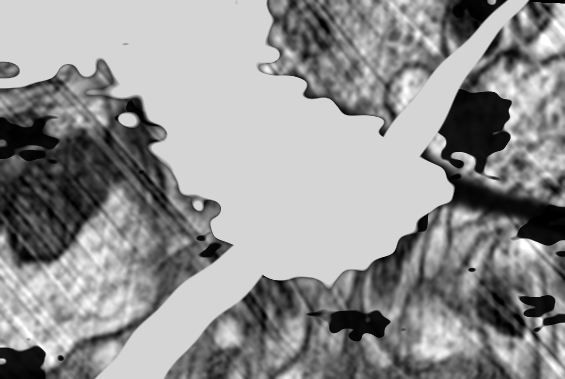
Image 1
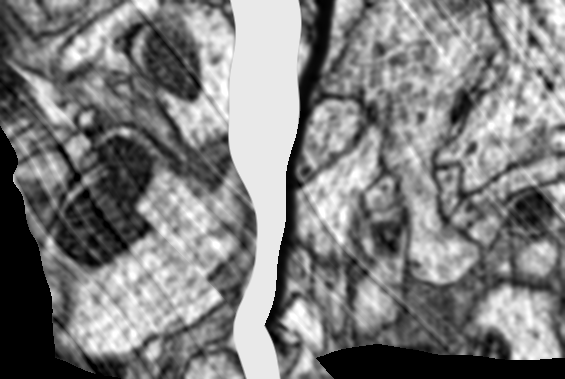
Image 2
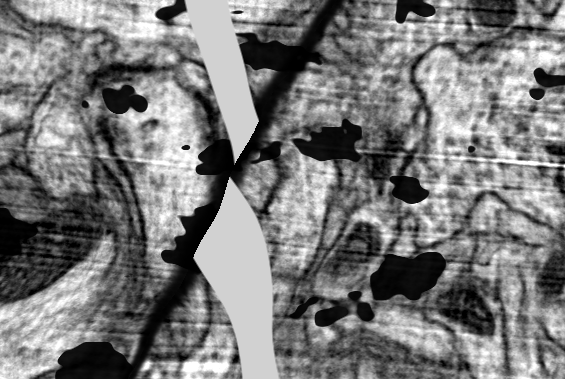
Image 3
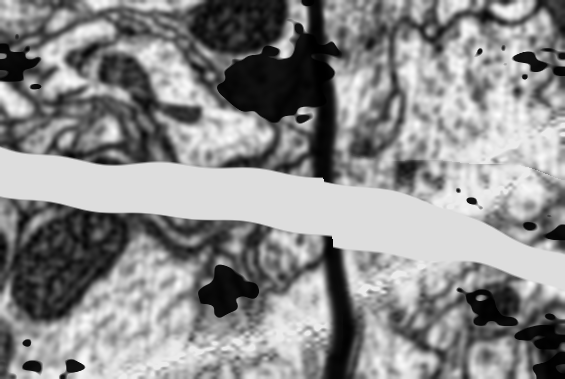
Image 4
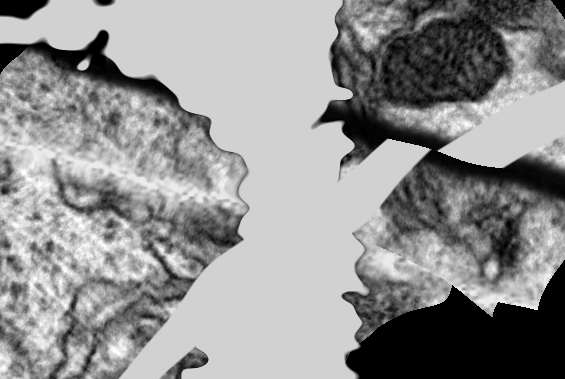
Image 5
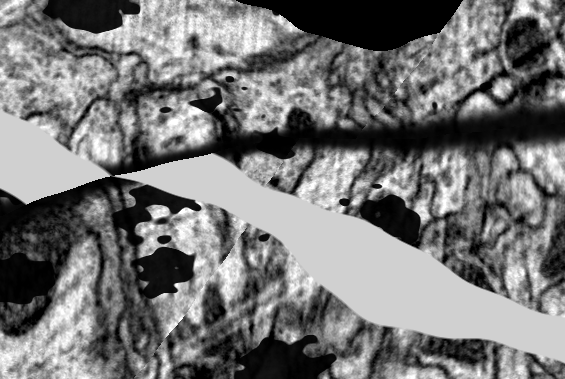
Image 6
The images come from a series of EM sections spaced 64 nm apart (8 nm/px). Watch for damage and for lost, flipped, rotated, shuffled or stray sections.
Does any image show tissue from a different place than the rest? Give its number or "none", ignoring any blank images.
none

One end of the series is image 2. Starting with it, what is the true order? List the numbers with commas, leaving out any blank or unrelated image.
2, 4, 5, 1, 3, 6

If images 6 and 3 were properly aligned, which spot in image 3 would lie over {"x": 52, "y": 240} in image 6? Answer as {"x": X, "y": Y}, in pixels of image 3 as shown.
{"x": 76, "y": 239}

